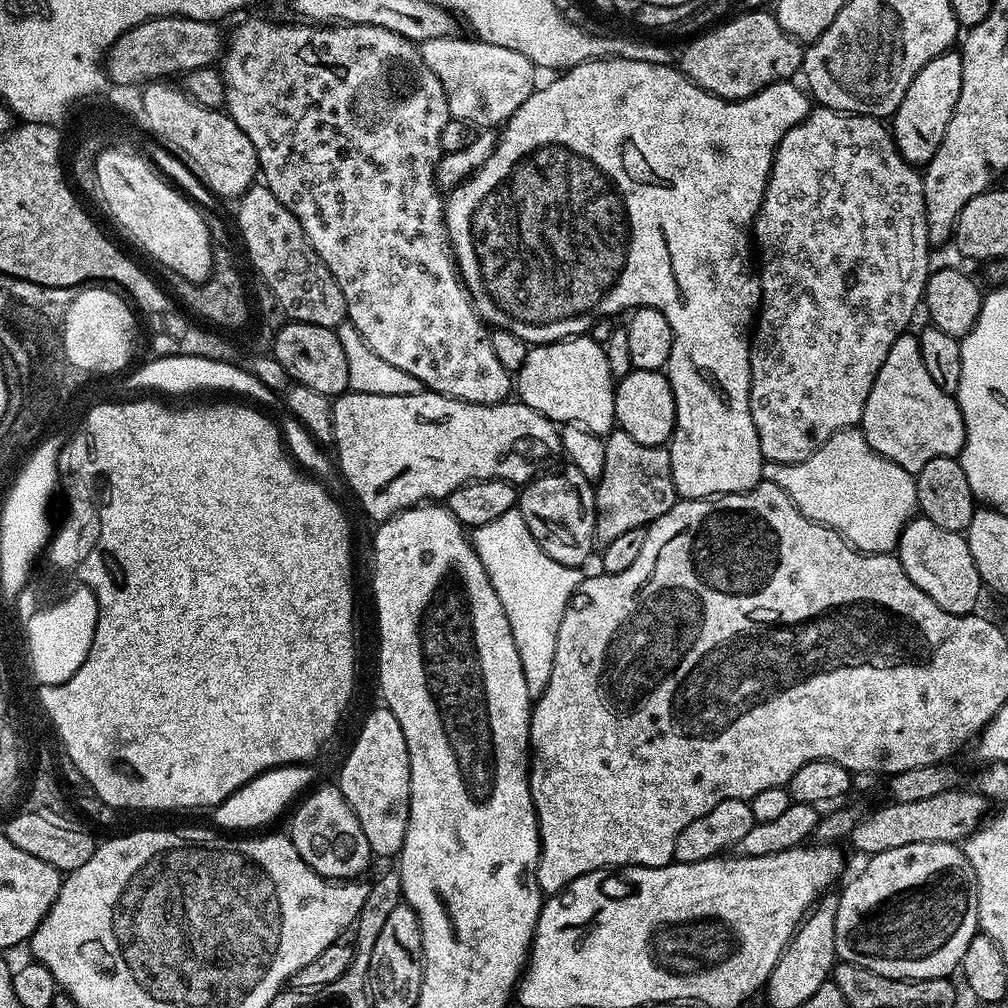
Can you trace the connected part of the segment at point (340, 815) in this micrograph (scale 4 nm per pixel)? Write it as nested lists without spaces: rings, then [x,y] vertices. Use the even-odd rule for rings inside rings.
[[[336,786],[311,792],[299,801],[300,809],[292,816],[290,839],[298,854],[325,880],[341,881],[363,877],[363,872],[367,870],[368,863],[373,863],[374,857],[370,842],[366,842],[366,834],[362,834],[362,826],[348,805],[348,800]]]

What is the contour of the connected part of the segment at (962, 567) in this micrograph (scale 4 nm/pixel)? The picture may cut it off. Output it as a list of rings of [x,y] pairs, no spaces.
[[[917,515],[902,530],[898,559],[910,582],[934,598],[942,610],[955,616],[966,616],[977,611],[976,603],[982,591],[980,575],[978,566],[974,566],[974,557],[970,555],[968,541],[961,533],[942,530],[942,526],[934,526],[934,522],[925,516]]]

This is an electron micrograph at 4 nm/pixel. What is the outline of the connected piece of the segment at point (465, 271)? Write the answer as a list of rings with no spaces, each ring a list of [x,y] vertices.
[[[626,58],[587,60],[557,76],[560,77],[550,81],[545,88],[537,87],[530,98],[514,110],[512,117],[504,121],[499,129],[493,153],[486,158],[485,164],[463,184],[447,193],[444,221],[452,252],[456,255],[456,267],[460,269],[460,278],[472,296],[476,313],[489,329],[501,328],[522,338],[525,344],[535,346],[585,335],[601,317],[616,318],[619,312],[657,308],[666,314],[666,322],[670,322],[672,355],[678,360],[680,356],[680,384],[678,380],[678,386],[672,389],[676,403],[676,425],[672,439],[666,445],[677,497],[706,500],[710,496],[750,490],[761,483],[766,463],[758,446],[754,418],[750,418],[750,329],[754,324],[754,310],[760,306],[760,278],[754,268],[752,272],[754,244],[750,237],[768,185],[776,148],[791,128],[807,118],[810,111],[809,93],[799,83],[777,82],[767,84],[761,92],[744,100],[724,100],[702,90],[679,67],[630,62]]]

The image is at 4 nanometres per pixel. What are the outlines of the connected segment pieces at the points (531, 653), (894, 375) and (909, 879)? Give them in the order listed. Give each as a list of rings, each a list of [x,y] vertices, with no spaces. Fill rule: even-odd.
[[[518,510],[502,514],[502,518],[486,522],[486,526],[471,529],[470,539],[482,566],[486,566],[486,574],[502,602],[502,610],[506,610],[510,632],[514,634],[514,644],[518,646],[518,658],[522,658],[526,690],[534,698],[541,696],[550,682],[550,670],[554,670],[558,626],[580,584],[581,569],[554,562],[554,558],[538,546]]]
[[[919,335],[899,336],[894,346],[890,346],[890,354],[886,354],[886,362],[882,362],[882,370],[878,370],[874,386],[870,386],[870,398],[866,398],[859,427],[871,448],[890,462],[902,466],[902,470],[913,474],[920,472],[922,466],[930,462],[930,458],[959,457],[964,449],[964,415],[960,413],[955,395],[942,390],[942,386],[937,386],[934,378],[930,378],[930,373],[926,371],[926,362],[922,362]]]
[[[930,842],[929,844],[911,844],[898,846],[898,850],[886,850],[882,854],[871,857],[868,865],[845,886],[844,892],[839,893],[840,905],[836,915],[836,955],[858,966],[866,966],[866,970],[874,970],[874,974],[882,974],[886,978],[895,980],[925,980],[926,978],[951,977],[959,969],[962,958],[966,954],[966,946],[978,935],[980,927],[980,911],[978,910],[978,894],[976,889],[976,875],[974,866],[966,858],[963,847],[956,844]]]

